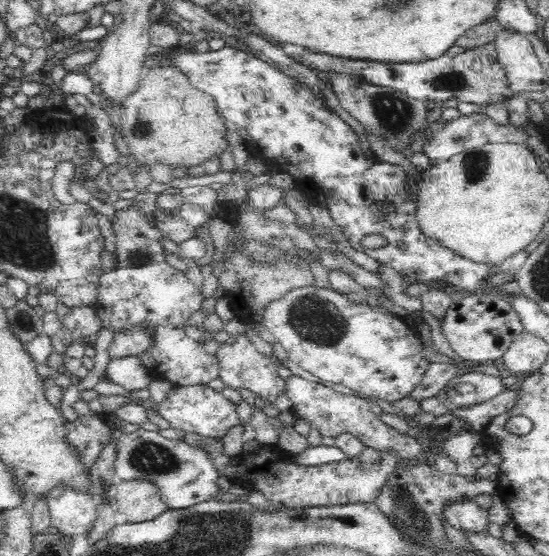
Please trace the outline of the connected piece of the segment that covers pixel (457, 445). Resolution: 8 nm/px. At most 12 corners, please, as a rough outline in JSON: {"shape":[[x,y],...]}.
{"shape":[[446,432],[441,447],[458,465],[458,474],[473,480],[470,462],[483,432]]}

